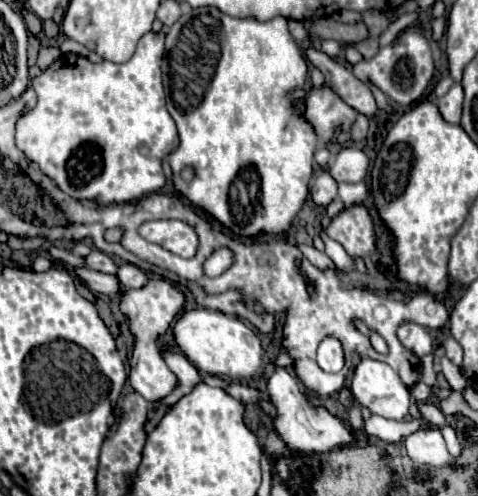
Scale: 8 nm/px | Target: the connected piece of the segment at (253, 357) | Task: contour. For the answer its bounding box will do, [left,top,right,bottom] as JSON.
[173,309,263,377]

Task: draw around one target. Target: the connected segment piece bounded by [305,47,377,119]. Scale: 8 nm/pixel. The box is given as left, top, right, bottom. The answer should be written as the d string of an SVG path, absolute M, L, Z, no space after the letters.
M315 47L307 49L307 59L325 75L325 83L359 115L365 115L373 119L377 115L377 103L371 93L371 89L359 81L349 67L339 65L331 57L327 57L323 51L317 51Z

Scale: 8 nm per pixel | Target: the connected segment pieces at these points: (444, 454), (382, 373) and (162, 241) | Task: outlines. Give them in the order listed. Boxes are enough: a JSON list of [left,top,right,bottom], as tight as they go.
[[405,429,451,469],[351,359,409,421],[139,219,199,257]]

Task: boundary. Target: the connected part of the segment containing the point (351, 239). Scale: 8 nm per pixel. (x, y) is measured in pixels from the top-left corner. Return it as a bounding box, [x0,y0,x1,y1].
[325,205,377,261]

